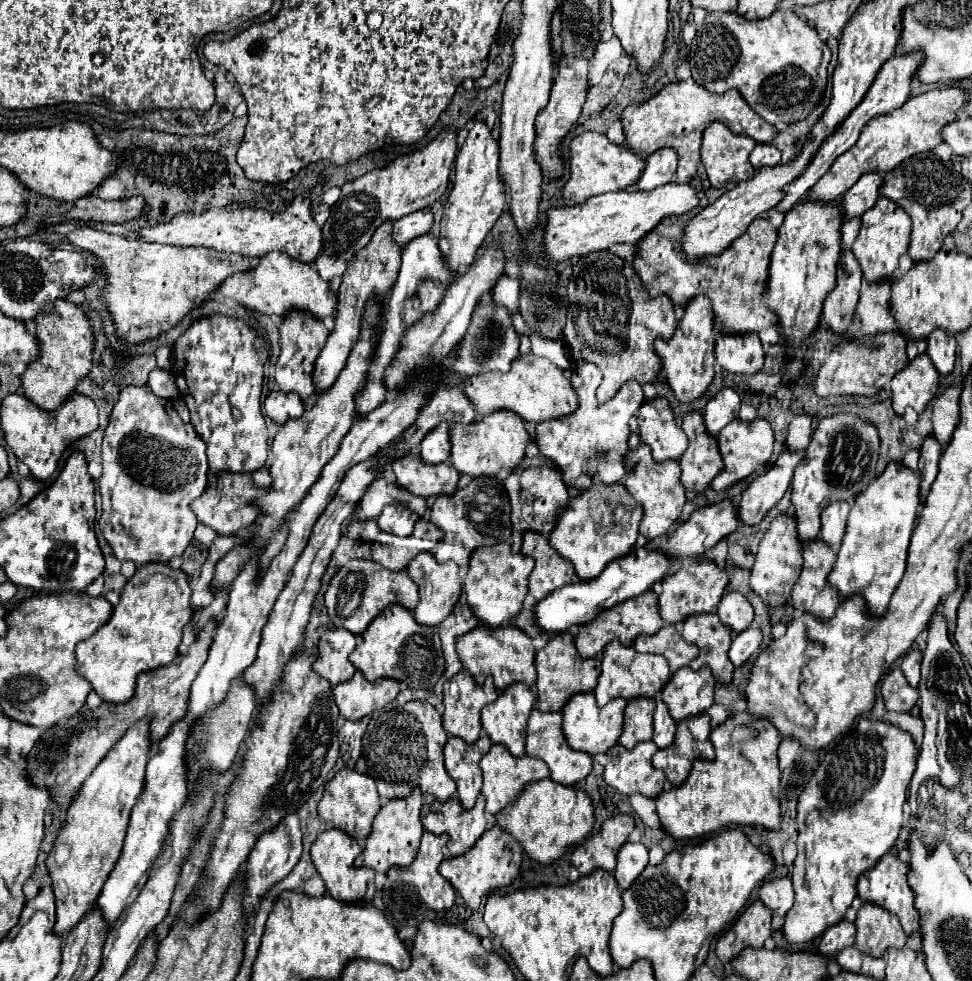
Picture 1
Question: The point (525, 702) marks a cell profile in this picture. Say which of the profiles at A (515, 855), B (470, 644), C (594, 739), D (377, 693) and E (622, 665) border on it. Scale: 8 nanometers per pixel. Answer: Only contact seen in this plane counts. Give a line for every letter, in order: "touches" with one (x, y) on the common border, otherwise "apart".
A: apart
B: touches (515, 682)
C: apart
D: apart
E: apart

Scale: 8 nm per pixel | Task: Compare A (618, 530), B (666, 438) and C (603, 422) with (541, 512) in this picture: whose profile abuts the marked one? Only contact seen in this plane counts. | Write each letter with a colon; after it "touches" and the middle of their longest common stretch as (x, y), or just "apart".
A: touches (558, 516)
B: apart
C: touches (562, 478)

